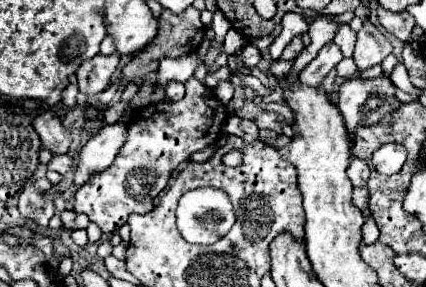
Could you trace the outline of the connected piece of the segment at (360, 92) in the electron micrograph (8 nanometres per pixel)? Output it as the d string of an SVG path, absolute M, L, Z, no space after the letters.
M379 76L373 80L363 78L351 78L339 88L337 96L337 108L347 124L349 140L353 140L353 134L357 126L371 126L383 120L393 108L399 106L399 100L395 98L393 84L387 76Z

